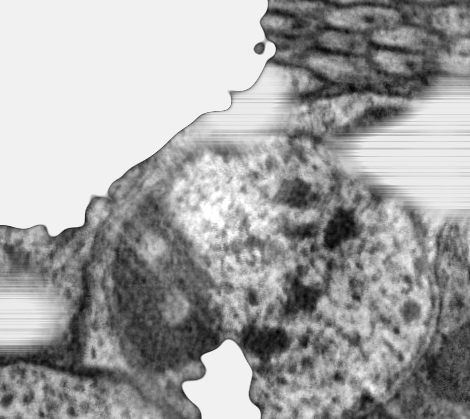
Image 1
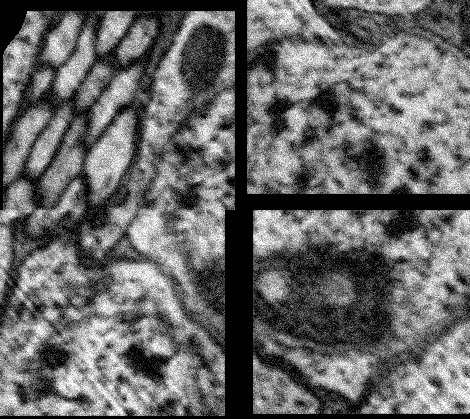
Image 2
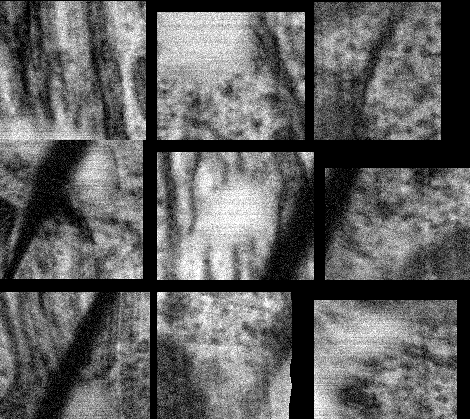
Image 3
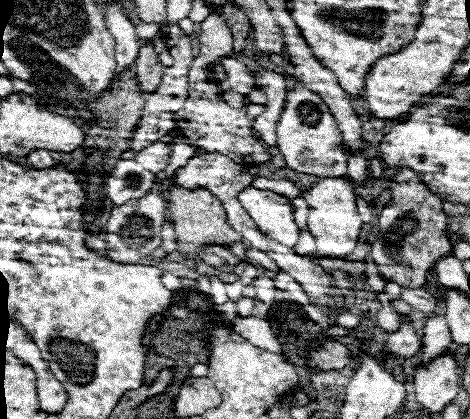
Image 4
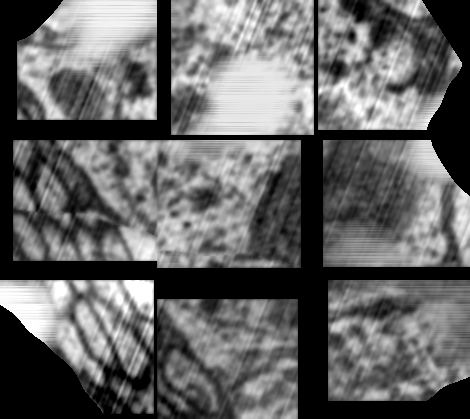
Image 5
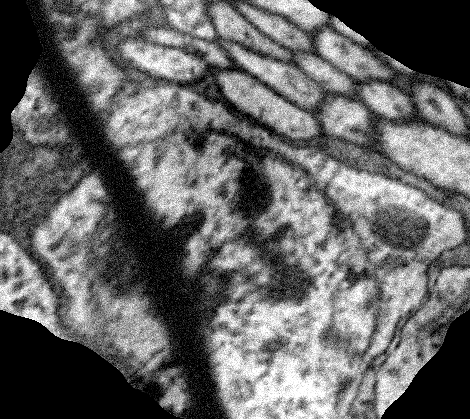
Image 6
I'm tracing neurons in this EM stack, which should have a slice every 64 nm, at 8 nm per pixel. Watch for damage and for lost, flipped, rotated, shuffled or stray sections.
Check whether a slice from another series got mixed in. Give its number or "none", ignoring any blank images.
4

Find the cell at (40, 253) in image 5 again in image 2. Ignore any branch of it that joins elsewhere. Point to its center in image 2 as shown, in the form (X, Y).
(57, 46)

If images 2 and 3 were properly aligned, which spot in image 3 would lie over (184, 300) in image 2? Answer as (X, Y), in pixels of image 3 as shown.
(350, 314)

